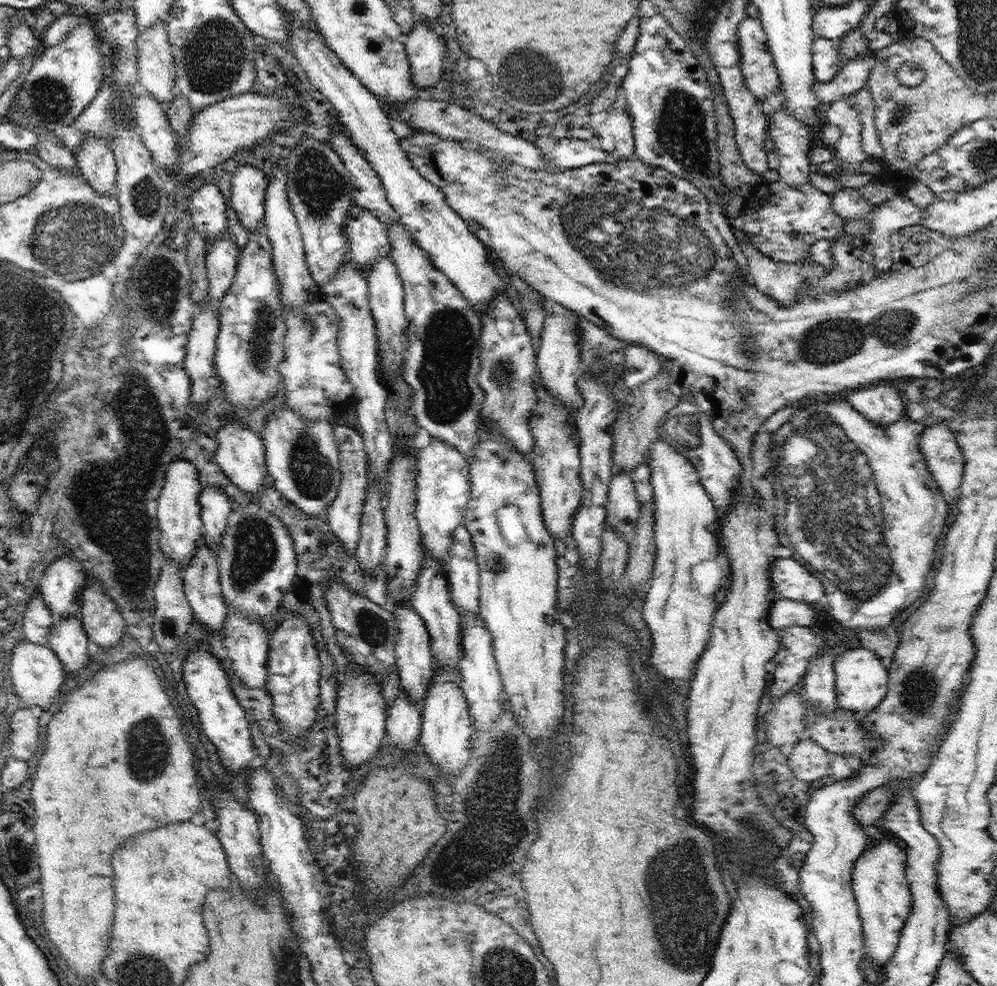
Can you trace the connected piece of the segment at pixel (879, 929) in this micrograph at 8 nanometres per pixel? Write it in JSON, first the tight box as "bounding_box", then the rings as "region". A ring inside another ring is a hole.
{"bounding_box":[852,838,912,964],"region":[[[884,838],[873,844],[852,867],[852,888],[861,919],[864,950],[877,964],[888,962],[896,952],[900,935],[912,910],[906,861],[907,852],[902,843]]]}

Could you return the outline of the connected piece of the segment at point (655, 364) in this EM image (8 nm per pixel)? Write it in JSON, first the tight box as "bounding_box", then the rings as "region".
{"bounding_box":[624,345,661,390],"region":[[[627,345],[624,384],[629,390],[640,388],[644,382],[652,380],[661,372],[658,356],[644,346]]]}

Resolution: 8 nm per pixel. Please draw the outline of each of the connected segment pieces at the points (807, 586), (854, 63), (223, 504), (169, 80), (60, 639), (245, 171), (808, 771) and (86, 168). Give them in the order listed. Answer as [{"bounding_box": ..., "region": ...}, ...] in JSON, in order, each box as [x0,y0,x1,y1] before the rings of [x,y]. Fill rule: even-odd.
[{"bounding_box":[769,557,824,603],"region":[[[794,557],[774,559],[769,582],[776,599],[814,603],[824,596],[820,580]]]},{"bounding_box":[814,52,874,104],"region":[[[874,52],[864,53],[860,57],[850,59],[842,70],[830,81],[814,83],[814,94],[822,104],[832,104],[842,100],[848,94],[854,94],[867,82],[874,63]]]},{"bounding_box":[199,486,233,551],"region":[[[208,486],[201,490],[199,503],[200,518],[203,522],[201,528],[202,539],[206,542],[206,546],[208,546],[210,550],[216,551],[216,548],[220,546],[224,534],[224,528],[226,528],[228,516],[232,510],[233,504],[228,496],[226,496],[224,490],[218,490],[218,488],[214,488],[214,486]]]},{"bounding_box":[136,20,176,108],"region":[[[160,20],[152,28],[139,32],[137,50],[138,75],[136,75],[136,80],[138,80],[139,88],[146,90],[160,105],[168,108],[168,104],[175,98],[176,93],[176,65],[168,40],[167,22]]]},{"bounding_box":[47,615,88,676],"region":[[[77,615],[62,618],[54,623],[48,634],[47,645],[62,662],[65,672],[76,676],[88,666],[88,641],[82,620]]]},{"bounding_box":[228,164,268,233],"region":[[[240,164],[231,178],[228,204],[236,211],[240,224],[248,233],[264,225],[265,194],[268,180],[262,170],[252,164]]]},{"bounding_box":[788,738,831,782],"region":[[[803,738],[794,745],[788,756],[790,768],[796,779],[814,782],[830,774],[831,755],[812,738]]]},{"bounding_box":[74,134,117,196],"region":[[[88,134],[80,144],[80,152],[74,156],[79,172],[96,190],[96,194],[110,196],[116,193],[117,166],[111,142]]]}]

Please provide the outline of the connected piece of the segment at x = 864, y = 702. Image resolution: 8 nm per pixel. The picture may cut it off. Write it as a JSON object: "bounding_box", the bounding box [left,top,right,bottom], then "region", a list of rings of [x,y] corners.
{"bounding_box":[833,648,889,712],"region":[[[854,648],[836,655],[833,664],[836,680],[836,698],[838,705],[851,711],[866,712],[878,707],[888,690],[889,672],[882,664],[876,652],[868,648]]]}

